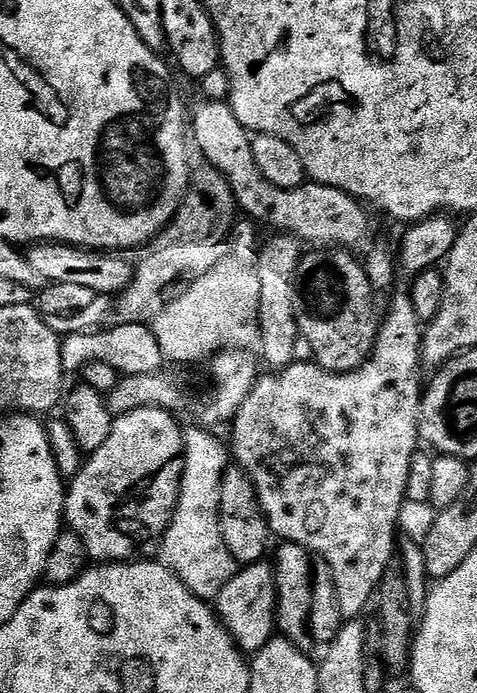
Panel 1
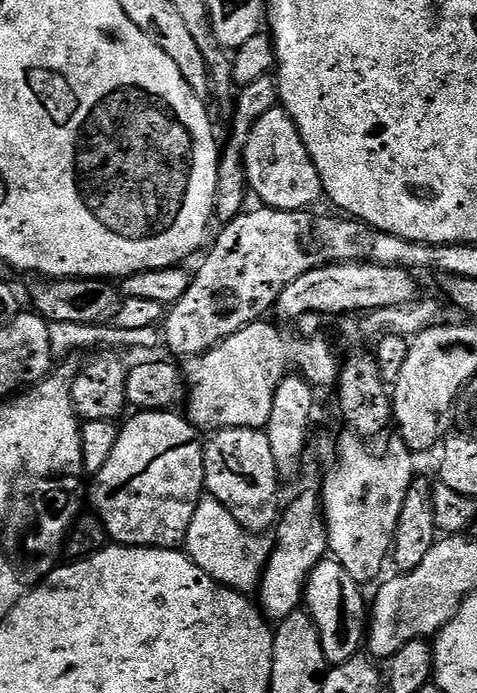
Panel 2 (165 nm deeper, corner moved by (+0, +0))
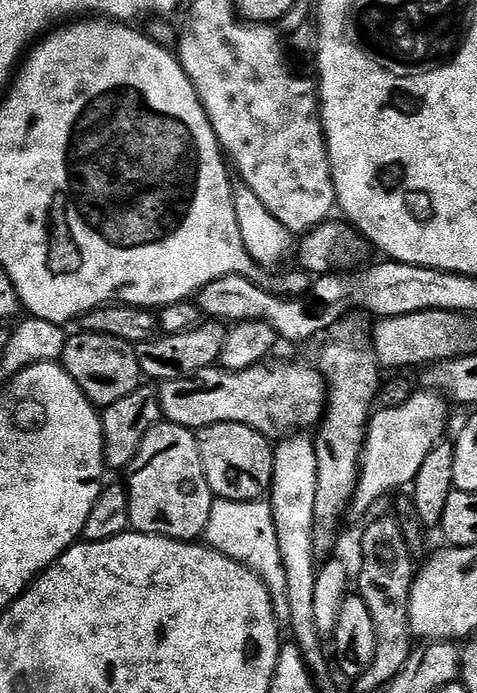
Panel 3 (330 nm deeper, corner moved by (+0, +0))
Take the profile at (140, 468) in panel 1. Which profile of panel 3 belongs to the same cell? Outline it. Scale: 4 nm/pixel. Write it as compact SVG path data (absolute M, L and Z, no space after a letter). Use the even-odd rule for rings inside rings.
M161 422L155 424L142 442L134 462L126 469L130 494L130 522L135 531L147 536L196 542L210 522L214 499L206 482L200 441L191 428Z

